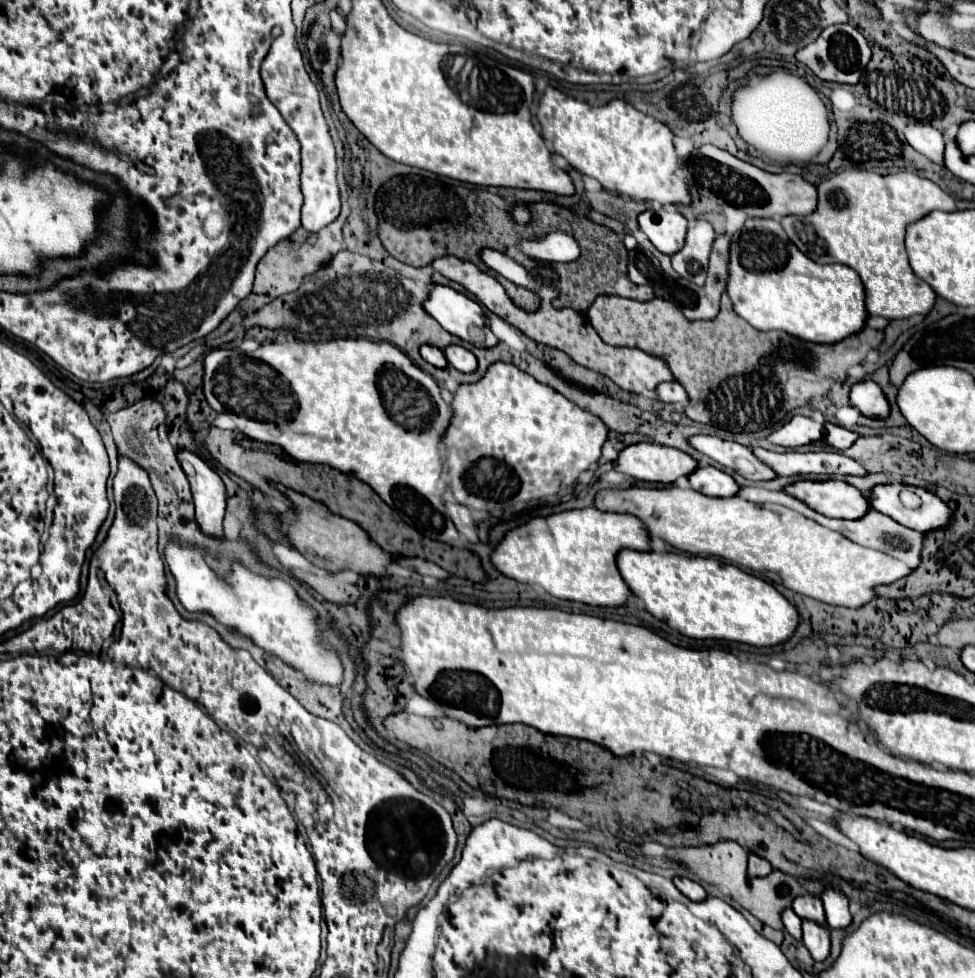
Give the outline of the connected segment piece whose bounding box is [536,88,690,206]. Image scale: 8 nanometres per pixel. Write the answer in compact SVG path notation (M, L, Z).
M546 88L536 118L554 152L564 156L578 172L596 178L608 192L644 202L656 200L662 206L690 204L688 184L674 174L678 168L674 134L666 124L638 112L624 100L590 106L556 88Z

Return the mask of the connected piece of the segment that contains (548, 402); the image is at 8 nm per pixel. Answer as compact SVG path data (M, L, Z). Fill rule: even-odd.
M492 364L488 376L476 384L462 384L452 400L454 418L444 436L448 446L448 476L454 498L474 510L484 510L496 518L508 518L518 502L558 494L562 486L572 486L578 474L588 470L602 456L608 428L598 416L578 408L560 392L536 382L514 364Z

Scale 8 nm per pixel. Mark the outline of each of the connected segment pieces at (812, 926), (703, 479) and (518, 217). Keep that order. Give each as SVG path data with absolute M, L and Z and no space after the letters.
M802 920L802 942L816 962L826 960L826 956L830 954L830 932L818 922Z
M706 466L706 468L698 468L692 476L688 476L690 484L694 490L706 494L706 496L714 496L714 498L730 498L736 496L740 486L736 484L736 480L714 468L714 466Z
M516 202L514 204L514 208L512 208L512 218L516 220L516 222L520 222L520 224L528 224L528 220L530 220L530 210L526 208L526 204L524 202Z

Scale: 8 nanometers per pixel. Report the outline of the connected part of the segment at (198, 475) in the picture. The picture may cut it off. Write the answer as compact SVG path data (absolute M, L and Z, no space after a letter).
M178 450L176 456L184 474L188 476L196 506L196 520L202 532L208 536L222 536L226 488L220 476L190 450Z

